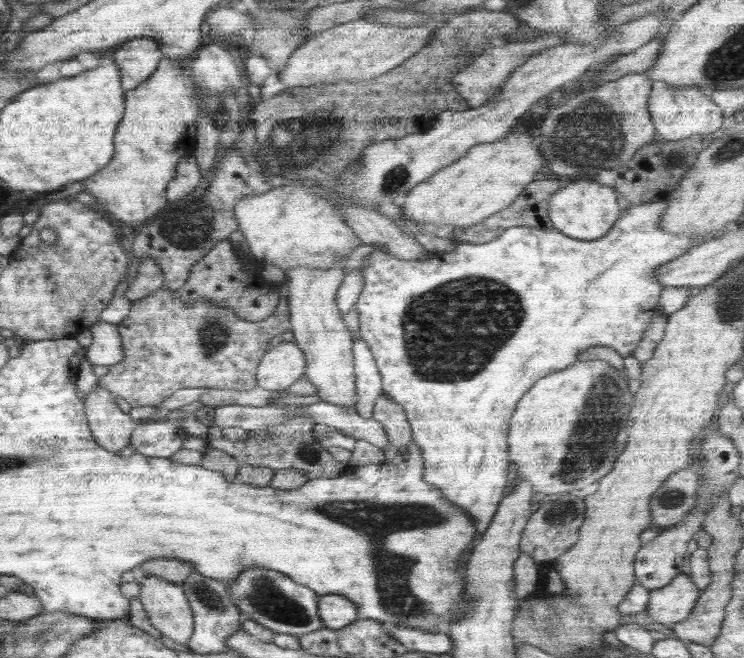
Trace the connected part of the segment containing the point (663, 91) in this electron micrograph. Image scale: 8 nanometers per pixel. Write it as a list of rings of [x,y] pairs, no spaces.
[[[654,83],[648,100],[648,111],[652,118],[657,138],[661,141],[676,141],[695,134],[710,134],[718,131],[727,114],[698,87],[674,89],[666,83]]]

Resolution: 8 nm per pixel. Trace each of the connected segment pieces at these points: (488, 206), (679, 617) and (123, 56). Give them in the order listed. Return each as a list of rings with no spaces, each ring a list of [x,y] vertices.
[[[517,127],[516,131],[496,142],[474,146],[458,161],[411,188],[401,205],[404,219],[426,225],[426,229],[479,224],[510,206],[521,190],[534,181],[538,173],[536,168],[542,164],[545,165],[546,161],[542,152],[534,146],[532,129]]]
[[[680,574],[662,589],[649,592],[649,602],[645,613],[653,623],[672,627],[686,621],[696,605],[701,591],[692,582],[690,576]]]
[[[140,37],[126,41],[113,57],[121,70],[121,87],[128,92],[145,82],[164,56],[158,43]]]

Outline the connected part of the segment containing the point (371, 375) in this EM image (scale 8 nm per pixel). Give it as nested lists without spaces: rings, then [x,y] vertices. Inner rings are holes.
[[[361,336],[353,338],[352,356],[358,396],[355,409],[362,418],[372,418],[374,403],[383,392],[383,388],[375,357]]]

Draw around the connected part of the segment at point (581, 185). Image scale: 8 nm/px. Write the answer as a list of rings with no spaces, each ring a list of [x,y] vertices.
[[[578,178],[564,184],[549,200],[549,218],[552,228],[578,240],[596,240],[609,233],[621,217],[616,202],[617,190],[606,178]]]

